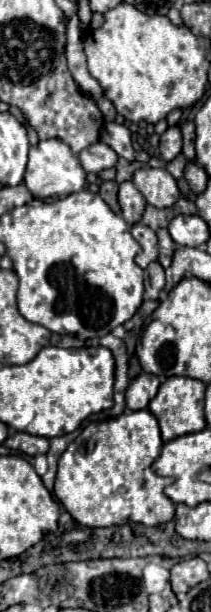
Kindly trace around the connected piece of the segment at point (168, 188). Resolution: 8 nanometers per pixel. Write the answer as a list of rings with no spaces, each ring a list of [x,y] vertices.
[[[151,166],[139,168],[133,174],[133,184],[155,208],[173,206],[179,198],[177,182],[165,168],[151,168]]]

